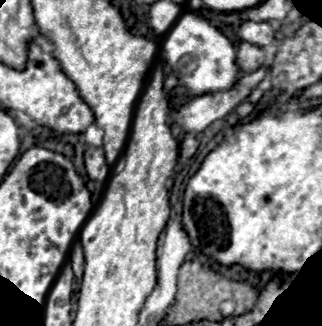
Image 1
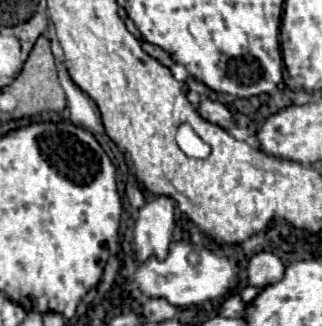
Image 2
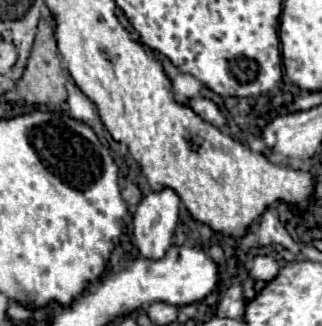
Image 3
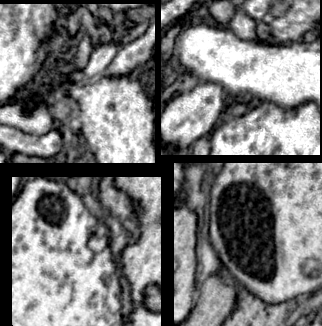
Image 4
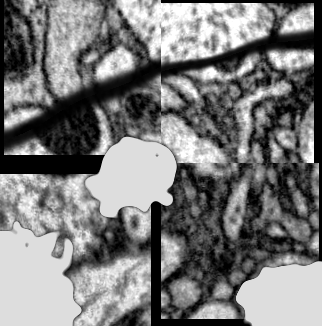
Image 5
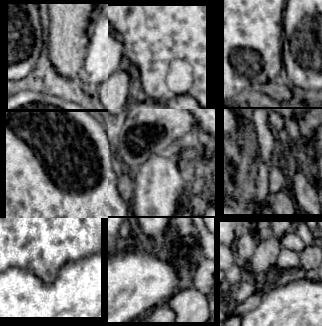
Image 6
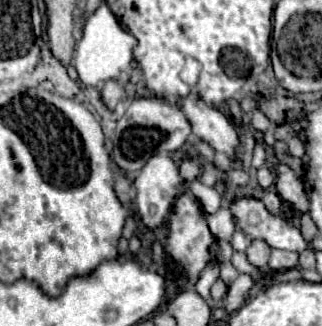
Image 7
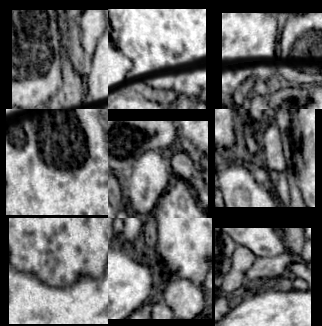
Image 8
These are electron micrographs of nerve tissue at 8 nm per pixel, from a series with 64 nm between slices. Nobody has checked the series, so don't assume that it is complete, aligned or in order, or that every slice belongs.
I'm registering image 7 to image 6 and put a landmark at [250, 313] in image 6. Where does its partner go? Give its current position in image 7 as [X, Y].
[245, 309]

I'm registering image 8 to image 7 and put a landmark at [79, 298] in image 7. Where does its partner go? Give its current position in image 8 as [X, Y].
[87, 290]

